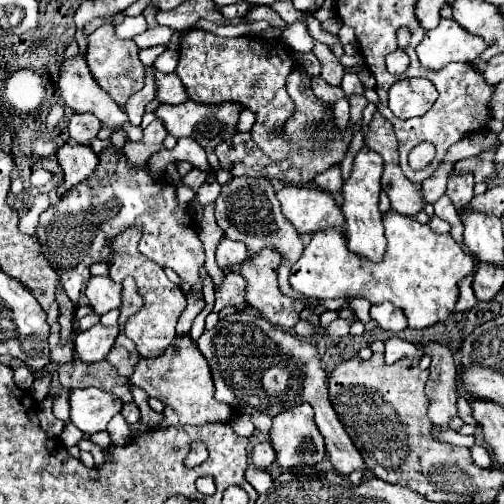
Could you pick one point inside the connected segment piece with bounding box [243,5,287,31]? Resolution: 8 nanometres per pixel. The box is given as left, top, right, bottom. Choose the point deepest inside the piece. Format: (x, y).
(259, 13)

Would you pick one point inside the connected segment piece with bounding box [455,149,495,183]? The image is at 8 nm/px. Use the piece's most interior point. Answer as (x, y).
(482, 166)

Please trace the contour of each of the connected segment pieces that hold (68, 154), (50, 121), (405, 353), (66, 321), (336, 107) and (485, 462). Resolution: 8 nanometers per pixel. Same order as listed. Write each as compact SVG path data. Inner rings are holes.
M65 143L57 149L57 161L65 173L65 187L73 187L79 181L93 175L99 159L89 145ZM61 149L61 151L59 151Z
M55 103L53 107L51 107L51 111L49 111L49 115L47 115L47 127L55 127L61 119L65 117L65 109L63 109L63 105L59 105L59 103Z
M391 337L385 341L385 361L391 365L403 357L421 357L421 349L409 341L403 341L399 337Z
M59 285L59 291L57 291L57 301L59 301L59 307L61 307L61 317L59 317L59 323L61 323L61 341L67 341L67 337L71 335L73 303L69 301L69 297L61 289L61 285Z
M346 98L340 99L333 104L333 112L335 116L335 123L339 129L343 131L347 126L350 116L350 106Z
M473 445L473 447L471 447L471 453L473 453L475 465L479 465L479 467L483 467L483 469L491 467L491 455L489 455L489 451L487 451L483 445Z

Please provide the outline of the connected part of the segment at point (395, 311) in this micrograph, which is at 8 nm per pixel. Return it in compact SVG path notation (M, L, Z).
M393 303L373 305L371 307L371 319L375 319L379 323L379 327L387 329L387 331L401 331L407 327L403 311L399 307L395 307Z

